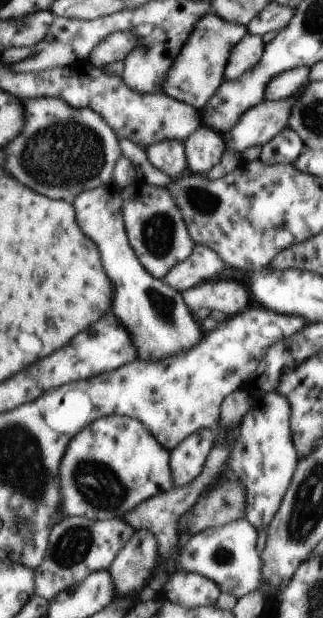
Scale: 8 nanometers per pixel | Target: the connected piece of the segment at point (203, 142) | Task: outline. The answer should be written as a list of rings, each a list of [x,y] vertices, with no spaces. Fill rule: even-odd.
[[[201,125],[182,143],[188,157],[189,169],[193,174],[211,169],[223,151],[223,139],[220,134]]]

